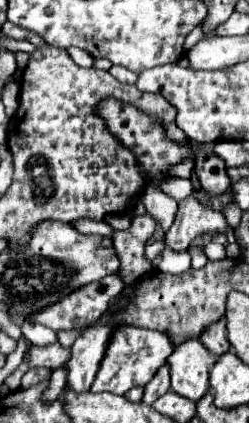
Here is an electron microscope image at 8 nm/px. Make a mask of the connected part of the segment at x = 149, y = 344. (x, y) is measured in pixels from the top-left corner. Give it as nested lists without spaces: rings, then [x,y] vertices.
[[[120,325],[114,329],[110,343],[106,347],[106,355],[94,379],[94,393],[116,393],[124,395],[132,387],[144,387],[156,371],[166,363],[166,357],[172,353],[172,343],[160,331],[140,329],[134,325]]]

